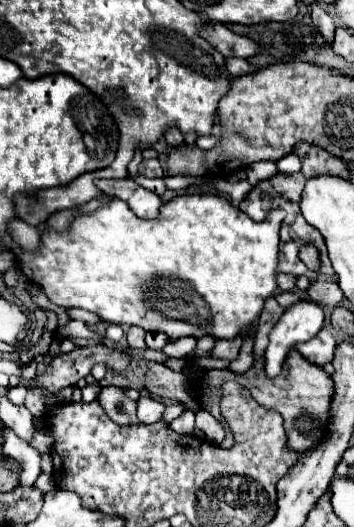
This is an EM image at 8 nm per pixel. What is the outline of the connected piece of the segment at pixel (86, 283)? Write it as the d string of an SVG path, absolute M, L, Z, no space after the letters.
M186 193L186 195L178 195L174 199L170 199L168 203L164 203L160 207L160 213L156 219L140 219L132 213L132 209L128 209L128 205L122 199L110 199L106 205L96 207L92 213L78 213L74 217L74 221L70 223L70 227L66 231L54 231L54 229L44 229L40 233L40 251L26 251L22 249L20 255L16 255L16 263L22 269L22 273L38 283L42 287L42 291L46 293L46 297L54 303L60 305L64 309L70 307L78 307L78 309L86 309L92 311L96 315L100 315L106 323L118 323L118 325L138 325L144 327L146 331L158 329L162 333L166 333L170 339L178 339L178 337L186 337L186 335L194 335L194 337L204 337L204 335L216 335L218 339L230 339L234 337L238 331L246 331L250 325L254 325L262 313L264 301L276 293L278 285L276 285L276 265L278 265L278 237L280 237L280 225L286 217L284 209L274 209L272 213L266 215L266 219L262 221L254 221L250 219L244 211L240 211L238 207L234 207L226 197L222 195L212 195L212 193Z

